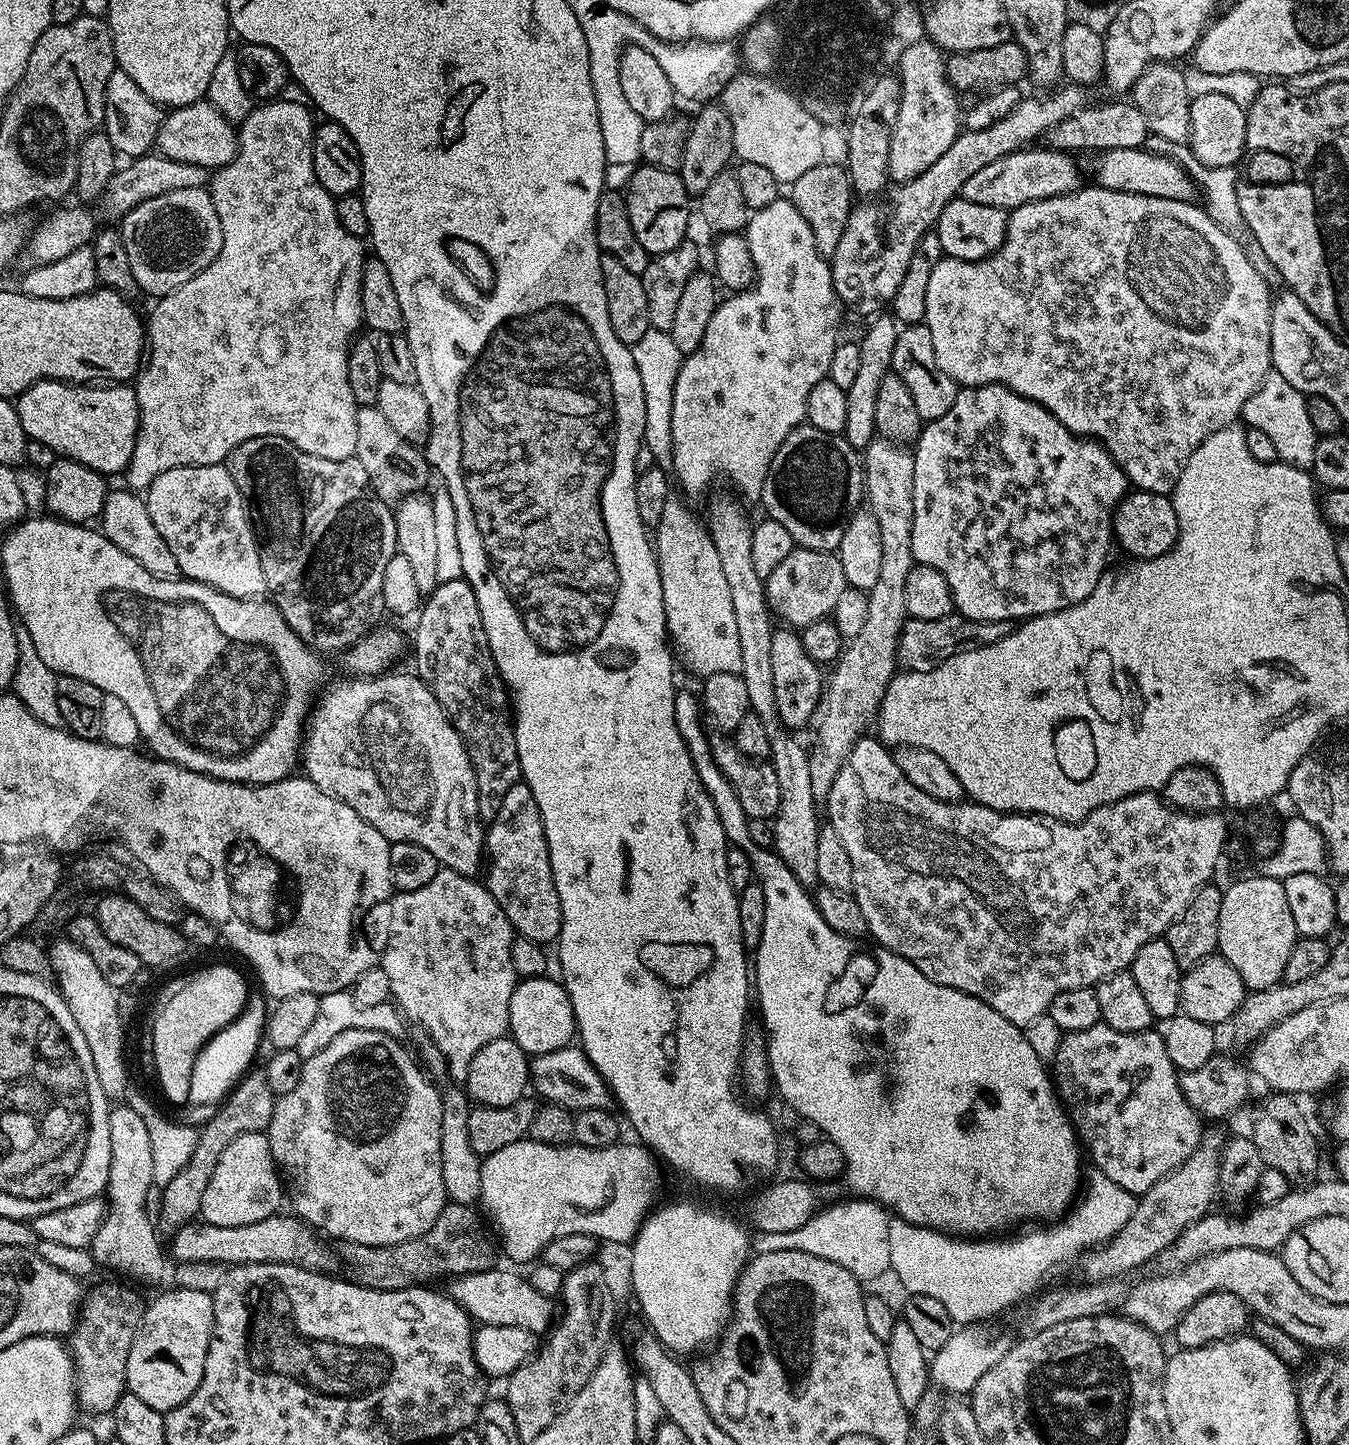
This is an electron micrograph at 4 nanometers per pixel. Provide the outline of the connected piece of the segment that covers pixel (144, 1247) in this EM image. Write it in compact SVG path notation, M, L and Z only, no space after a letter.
M113 1107L110 1118L110 1166L106 1196L106 1211L92 1238L90 1251L101 1269L109 1268L112 1272L121 1272L124 1276L137 1276L140 1280L160 1280L164 1276L164 1256L160 1253L160 1240L156 1237L157 1225L148 1217L148 1191L154 1188L154 1154L150 1154L150 1133L146 1131L146 1122L132 1107Z

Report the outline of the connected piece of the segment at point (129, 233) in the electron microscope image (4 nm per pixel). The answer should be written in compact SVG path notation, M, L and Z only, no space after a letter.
M187 188L186 190L170 190L158 198L150 198L150 202L142 202L134 206L122 218L122 239L126 258L130 262L131 279L152 298L164 296L178 286L190 282L200 271L216 257L222 246L222 226L218 222L218 210L214 210L211 191L204 188Z

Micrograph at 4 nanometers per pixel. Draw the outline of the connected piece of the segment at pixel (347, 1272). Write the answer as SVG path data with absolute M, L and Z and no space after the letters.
M445 1203L434 1226L430 1226L426 1234L410 1238L406 1242L390 1246L341 1243L336 1252L340 1268L344 1271L341 1273L363 1288L393 1292L424 1286L432 1282L428 1280L444 1280L447 1276L463 1278L493 1271L495 1264L492 1263L496 1260L497 1249L493 1237L486 1231L485 1221L476 1217L474 1209L476 1208L467 1204Z

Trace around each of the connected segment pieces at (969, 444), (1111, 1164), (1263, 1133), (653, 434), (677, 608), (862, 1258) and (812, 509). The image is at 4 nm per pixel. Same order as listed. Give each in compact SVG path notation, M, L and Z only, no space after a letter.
M981 384L978 388L961 387L954 398L954 406L950 406L942 418L929 420L923 425L923 431L914 446L912 461L912 558L916 564L925 564L942 573L951 586L955 611L963 619L1020 622L1025 618L1045 616L1082 602L1092 593L1094 586L1098 586L1102 574L1109 567L1108 547L1113 547L1114 544L1112 514L1129 491L1128 476L1103 448L1068 432L1052 412L1047 412L1033 400L1026 400L1016 392L1008 391L1001 384Z
M1101 1022L1090 1026L1090 1030L1065 1032L1060 1037L1060 1045L1056 1051L1054 1067L1056 1067L1056 1072L1054 1068L1054 1083L1057 1093L1069 1118L1072 1119L1072 1126L1076 1129L1076 1135L1080 1137L1087 1155L1089 1152L1089 1154L1092 1155L1093 1162L1096 1163L1097 1169L1095 1171L1101 1176L1110 1178L1110 1182L1122 1186L1122 1190L1133 1194L1143 1194L1146 1190L1150 1190L1150 1186L1154 1186L1154 1182L1158 1182L1169 1169L1179 1164L1180 1161L1192 1151L1194 1145L1197 1143L1196 1131L1199 1130L1199 1122L1201 1123L1201 1121L1198 1119L1198 1113L1185 1102L1184 1095L1180 1092L1177 1073L1174 1071L1170 1058L1166 1054L1164 1039L1160 1036L1159 1031L1149 1030L1147 1032L1137 1033L1119 1032L1110 1027L1110 1025Z
M1283 1092L1267 1094L1252 1108L1252 1145L1258 1150L1265 1168L1282 1170L1290 1178L1308 1176L1316 1168L1316 1140L1312 1128L1304 1121L1300 1108L1291 1095Z
M648 329L646 334L631 345L634 364L642 380L643 398L646 401L646 426L644 427L645 446L650 448L656 460L655 465L665 472L671 471L676 454L672 430L673 392L684 354L675 346L671 333Z
M669 498L661 521L654 527L654 551L662 578L668 639L675 659L679 663L681 660L699 678L719 672L739 673L743 666L742 647L729 583L705 521L700 521L689 508L682 501Z
M848 1198L845 1204L836 1204L833 1208L817 1211L812 1219L793 1232L783 1233L778 1244L782 1248L796 1248L830 1262L838 1262L843 1268L868 1272L872 1268L872 1244L881 1243L888 1235L890 1216L874 1200Z
M805 422L798 425L793 432L786 434L786 438L782 442L782 446L778 446L778 450L774 454L771 464L768 465L768 479L764 481L764 488L760 492L760 500L762 501L762 505L764 504L765 510L768 511L765 512L767 519L773 520L774 522L782 522L782 526L786 526L786 530L790 530L793 541L795 541L799 547L813 548L819 552L837 551L837 548L834 546L834 542L840 542L840 539L838 539L838 534L836 534L836 526L826 526L826 528L823 528L823 526L820 525L820 519L822 519L823 516L832 516L839 510L840 503L844 500L844 483L848 480L848 467L852 464L851 458L844 456L845 449L843 447L840 449L839 446L832 440L835 439L833 439L829 433L818 430L815 426L813 426L813 424Z

